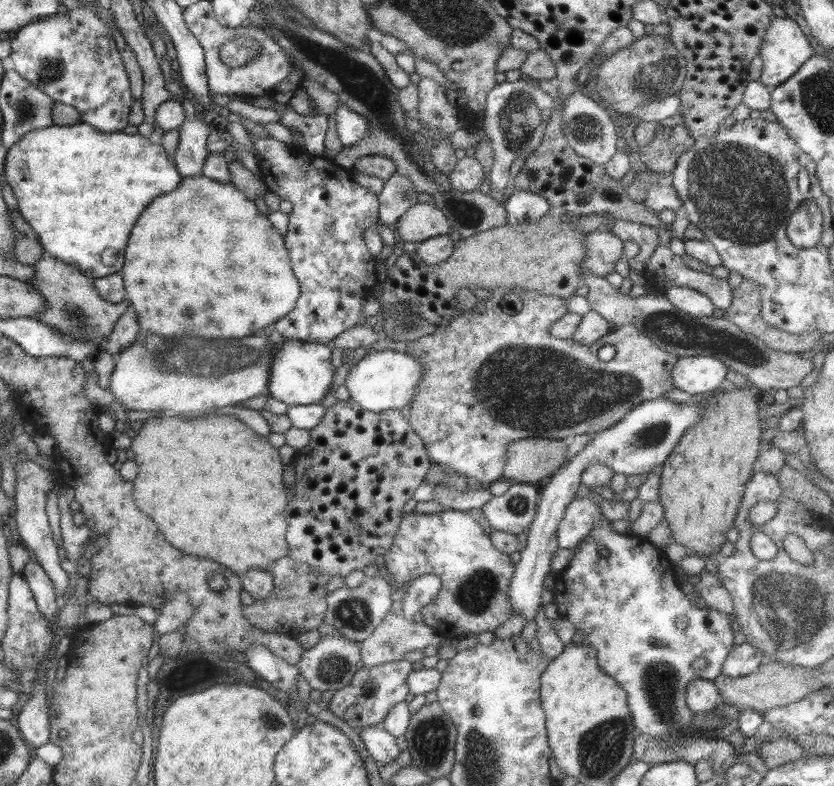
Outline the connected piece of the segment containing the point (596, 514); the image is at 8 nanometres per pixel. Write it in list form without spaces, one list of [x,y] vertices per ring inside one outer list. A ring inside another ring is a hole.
[[[574,497],[557,524],[555,536],[557,548],[575,549],[589,534],[591,528],[604,518],[599,505],[591,497]]]

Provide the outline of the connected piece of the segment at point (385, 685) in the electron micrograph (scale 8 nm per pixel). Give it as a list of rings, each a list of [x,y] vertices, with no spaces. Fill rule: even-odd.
[[[397,662],[397,664],[399,664],[399,668],[403,668],[403,672],[397,672],[399,676],[395,676],[393,682],[387,682],[387,668],[391,664],[385,663],[369,668],[362,666],[355,672],[351,682],[347,686],[336,690],[324,707],[328,708],[333,716],[347,722],[357,733],[361,728],[367,726],[380,726],[389,708],[404,701],[405,696],[407,696],[408,690],[405,680],[411,668],[407,668],[407,662]]]

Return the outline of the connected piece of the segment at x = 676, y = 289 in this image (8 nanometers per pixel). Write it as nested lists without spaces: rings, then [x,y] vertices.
[[[671,286],[664,292],[664,298],[680,312],[691,317],[711,317],[714,307],[709,298],[685,286]]]

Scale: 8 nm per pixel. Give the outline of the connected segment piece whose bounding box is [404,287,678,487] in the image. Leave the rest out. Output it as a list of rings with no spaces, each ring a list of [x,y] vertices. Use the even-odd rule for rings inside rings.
[[[519,287],[493,289],[490,291],[489,298],[479,301],[479,304],[473,310],[457,311],[457,314],[450,320],[449,325],[443,331],[437,331],[434,334],[423,336],[406,344],[405,354],[413,356],[422,365],[424,372],[420,377],[419,383],[415,384],[415,394],[411,396],[411,402],[407,404],[404,414],[415,435],[423,442],[427,456],[432,464],[449,466],[451,470],[458,472],[460,475],[464,474],[467,478],[473,478],[473,480],[477,480],[477,482],[486,487],[501,476],[501,471],[505,466],[507,458],[506,445],[509,442],[516,442],[517,440],[527,438],[569,441],[574,435],[585,434],[593,436],[603,430],[608,430],[607,428],[611,428],[617,420],[621,420],[637,404],[661,398],[670,390],[674,390],[670,373],[678,362],[678,357],[655,347],[651,340],[648,340],[645,334],[642,334],[635,326],[625,324],[624,326],[615,327],[612,332],[601,336],[601,339],[589,347],[585,347],[572,339],[560,340],[559,338],[554,338],[548,332],[556,320],[566,313],[565,299],[555,296],[542,296],[537,291],[521,289]],[[508,291],[518,296],[523,303],[521,311],[517,312],[517,314],[511,314],[511,316],[504,314],[499,306],[499,301]],[[607,344],[615,347],[614,357],[609,362],[598,362],[596,357],[597,349]]]

